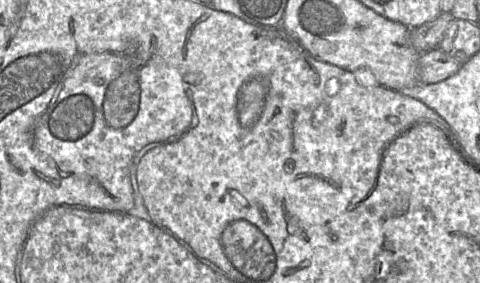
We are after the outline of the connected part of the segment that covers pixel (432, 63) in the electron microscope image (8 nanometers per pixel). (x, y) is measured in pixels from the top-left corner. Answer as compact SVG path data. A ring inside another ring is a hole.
M439 48L424 52L418 61L418 81L424 84L443 81L454 75L462 64Z

